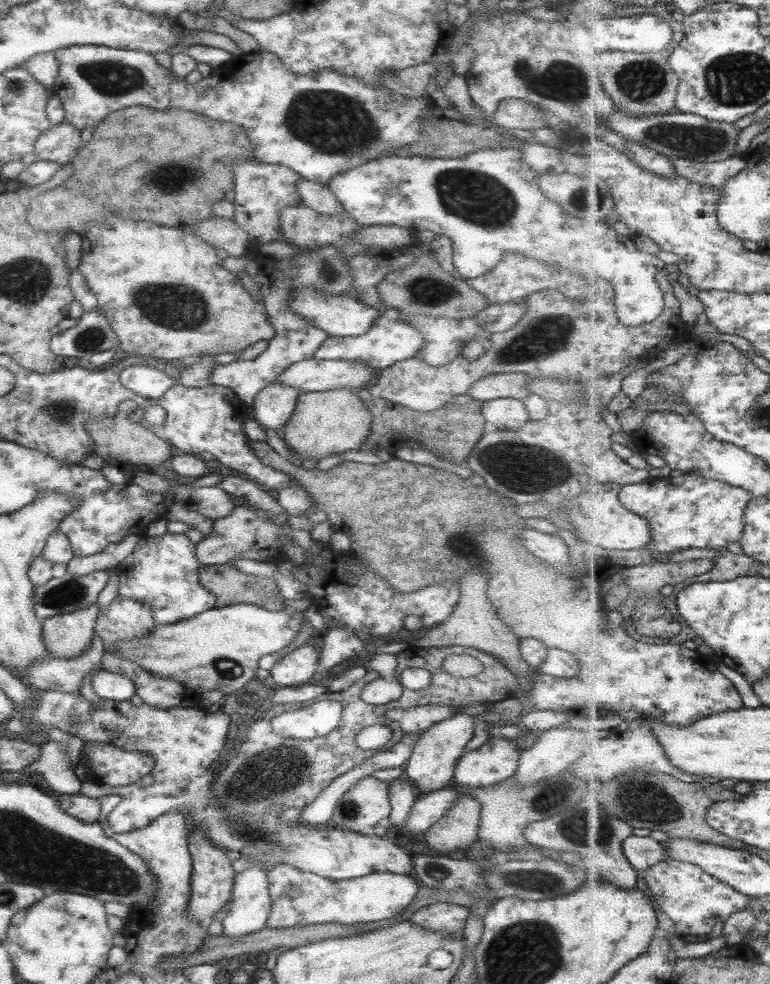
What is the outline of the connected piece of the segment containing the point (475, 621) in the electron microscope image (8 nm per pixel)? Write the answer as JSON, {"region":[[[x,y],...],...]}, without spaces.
{"region":[[[471,570],[458,580],[458,601],[452,608],[451,614],[441,624],[435,625],[425,632],[423,638],[415,642],[419,648],[439,647],[471,647],[486,652],[499,659],[513,674],[518,684],[515,696],[521,697],[530,689],[536,670],[531,668],[518,651],[519,639],[514,636],[508,626],[498,618],[492,604],[486,597],[487,578],[481,570]]]}

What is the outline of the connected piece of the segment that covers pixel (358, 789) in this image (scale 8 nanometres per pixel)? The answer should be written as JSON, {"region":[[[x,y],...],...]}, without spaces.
{"region":[[[369,776],[341,795],[330,816],[331,824],[336,829],[343,826],[347,831],[363,832],[387,817],[389,811],[387,783]]]}

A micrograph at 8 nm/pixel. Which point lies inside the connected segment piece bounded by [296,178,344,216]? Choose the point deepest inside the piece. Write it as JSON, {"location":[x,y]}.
{"location":[316,196]}

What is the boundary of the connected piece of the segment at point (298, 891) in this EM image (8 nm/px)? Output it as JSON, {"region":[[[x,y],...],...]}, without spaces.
{"region":[[[275,864],[266,870],[270,913],[265,921],[268,929],[282,929],[314,924],[367,924],[385,920],[399,914],[411,902],[419,882],[413,875],[398,875],[392,872],[376,872],[349,880],[331,880],[311,872],[299,872],[288,864]]]}

